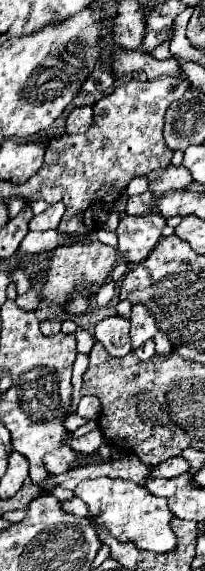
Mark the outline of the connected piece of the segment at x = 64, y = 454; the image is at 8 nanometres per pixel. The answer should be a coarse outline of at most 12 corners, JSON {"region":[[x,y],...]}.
{"region":[[70,445],[58,447],[44,457],[52,475],[76,467],[82,453]]}

